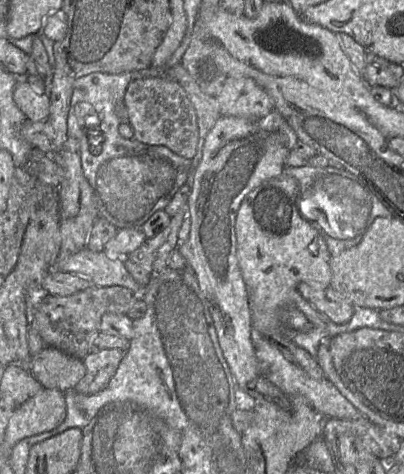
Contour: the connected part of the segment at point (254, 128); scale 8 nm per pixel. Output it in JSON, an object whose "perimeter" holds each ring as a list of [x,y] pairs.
{"perimeter":[[[275,109],[258,120],[220,116],[207,134],[202,157],[191,180],[188,195],[191,230],[188,240],[185,243],[180,243],[177,249],[196,275],[200,289],[207,300],[219,346],[236,383],[235,401],[239,410],[254,409],[256,400],[248,390],[254,390],[254,381],[261,375],[261,372],[251,337],[250,295],[244,283],[236,254],[236,215],[242,200],[249,192],[263,182],[282,175],[286,166],[285,159],[298,140],[295,131]]]}

